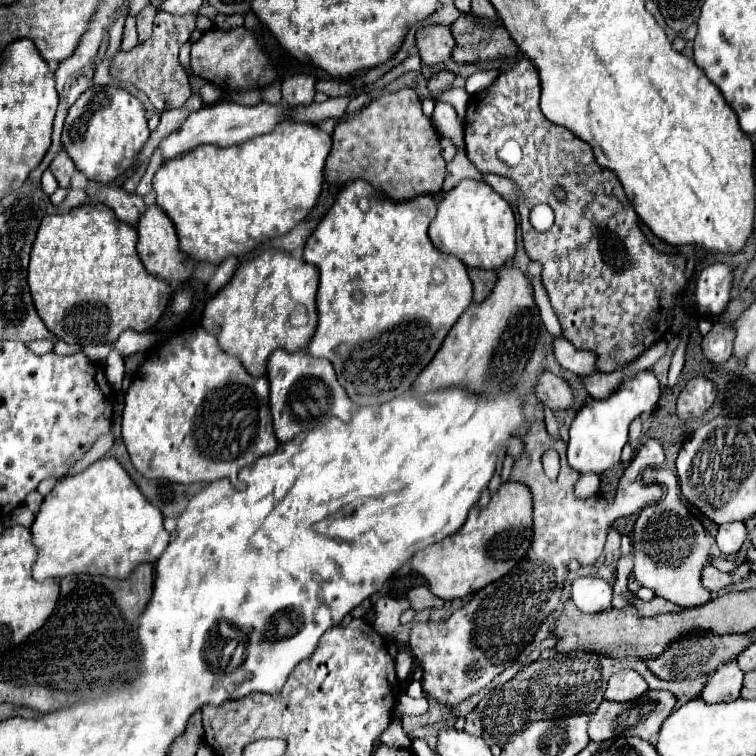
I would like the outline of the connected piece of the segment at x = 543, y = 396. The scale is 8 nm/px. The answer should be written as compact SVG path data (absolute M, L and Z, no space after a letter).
M552 372L538 374L534 392L536 392L538 402L542 402L544 406L548 406L552 410L572 406L572 390L570 390L570 386L560 376L556 376Z

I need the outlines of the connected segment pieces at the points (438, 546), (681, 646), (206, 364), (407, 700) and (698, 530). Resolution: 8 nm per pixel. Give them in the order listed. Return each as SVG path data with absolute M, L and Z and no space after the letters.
M502 482L502 486L492 494L490 504L480 508L478 504L470 510L466 524L456 532L446 536L414 554L412 568L430 582L430 590L442 600L464 598L490 582L506 576L516 562L526 556L532 538L532 494L520 482Z
M694 634L688 638L676 640L666 654L662 654L656 660L646 660L648 668L662 680L684 680L684 678L696 678L702 672L712 672L724 662L734 660L752 640L744 634L732 634L732 636L714 636L714 634Z
M204 328L178 334L160 348L152 350L134 374L126 392L122 440L128 448L134 468L144 478L164 478L178 484L208 484L220 478L230 478L236 482L236 476L242 468L278 448L270 418L268 378L250 376L238 358L220 350L216 336Z
M402 692L398 696L398 702L394 706L394 714L396 716L404 716L404 714L424 714L428 710L428 700L426 698L410 698L406 692Z
M668 468L656 470L656 480L664 486L664 498L652 506L646 506L632 532L632 552L634 552L634 576L640 586L652 588L656 596L666 598L682 608L702 606L710 600L710 592L702 586L700 574L702 566L708 562L712 550L712 536L704 530L700 520L690 514L680 496L678 478Z

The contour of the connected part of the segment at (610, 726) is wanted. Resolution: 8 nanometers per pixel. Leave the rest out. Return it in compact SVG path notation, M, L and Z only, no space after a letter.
M650 690L648 694L644 694L636 700L630 700L630 702L604 700L590 718L590 740L600 742L600 740L610 740L614 736L626 736L626 738L638 736L642 740L654 742L662 722L670 716L674 704L676 704L676 696L666 690Z

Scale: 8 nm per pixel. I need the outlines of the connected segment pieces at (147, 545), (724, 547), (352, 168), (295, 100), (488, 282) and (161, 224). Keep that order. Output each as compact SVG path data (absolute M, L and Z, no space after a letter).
M112 456L100 458L94 464L90 464L86 470L58 480L52 492L44 496L36 520L30 528L34 542L38 546L38 560L32 568L32 574L36 580L64 578L68 574L80 574L80 572L104 574L110 578L116 576L128 578L138 564L156 562L160 554L166 550L170 534L164 530L162 522L164 522L162 512L142 496L142 492L128 476L124 466Z
M730 522L722 524L716 534L716 544L724 556L734 556L746 540L746 526L744 522Z
M412 88L398 90L394 94L384 94L372 100L360 114L350 120L338 122L332 134L332 150L324 166L324 176L328 184L344 184L350 180L366 180L372 188L392 200L410 200L420 194L436 194L441 191L446 176L446 162L441 155L441 137L434 122L424 116L420 108L420 98Z
M296 74L296 76L290 76L282 82L282 100L288 104L288 106L308 106L312 104L314 100L314 84L316 80L312 76L306 76L306 74Z
M470 268L468 270L470 280L474 284L474 302L482 302L488 298L488 294L492 292L498 272L496 270L482 270L482 268Z
M148 206L148 210L144 212L142 220L138 222L138 254L140 254L140 260L144 262L146 270L166 282L186 282L192 278L192 272L194 272L194 266L196 262L190 260L190 256L182 254L178 250L178 236L176 236L176 230L170 222L170 218L156 206Z

